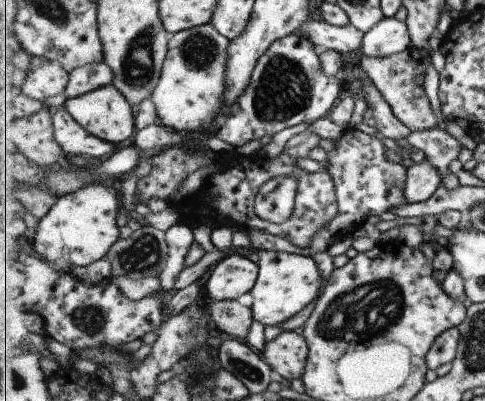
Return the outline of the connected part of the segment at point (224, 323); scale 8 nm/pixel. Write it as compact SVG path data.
M216 300L208 309L223 336L236 337L240 340L249 335L254 320L251 307L241 305L236 300Z

